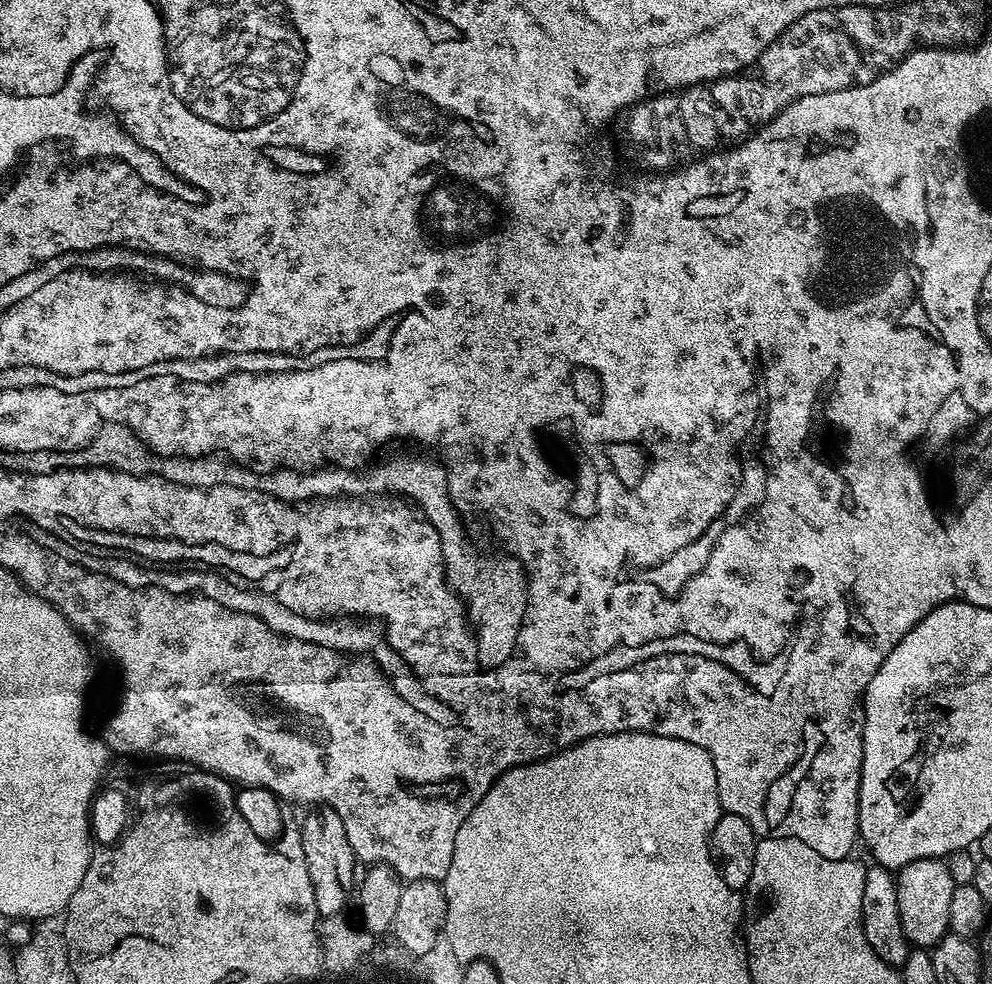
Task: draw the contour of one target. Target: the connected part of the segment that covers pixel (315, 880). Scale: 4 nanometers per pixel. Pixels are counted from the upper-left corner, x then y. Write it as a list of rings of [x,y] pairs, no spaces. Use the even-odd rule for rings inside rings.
[[[325,807],[309,812],[312,813],[300,824],[298,846],[304,852],[306,870],[314,886],[312,901],[316,903],[316,911],[321,917],[336,918],[343,913],[340,911],[348,900],[348,887],[352,884],[352,867],[357,867],[358,861],[352,855],[352,847],[346,838],[346,830],[336,812],[332,808]]]

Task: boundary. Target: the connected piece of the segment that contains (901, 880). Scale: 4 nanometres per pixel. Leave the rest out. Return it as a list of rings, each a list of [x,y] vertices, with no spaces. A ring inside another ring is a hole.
[[[943,859],[915,860],[895,873],[898,894],[898,914],[902,930],[909,945],[920,950],[935,948],[944,936],[949,935],[948,911],[950,894],[954,894],[956,883],[950,878],[950,870]]]

